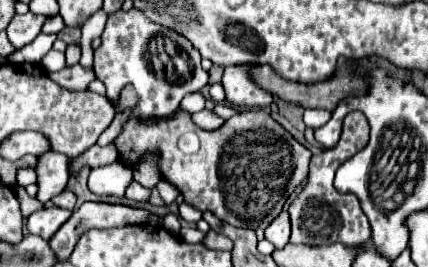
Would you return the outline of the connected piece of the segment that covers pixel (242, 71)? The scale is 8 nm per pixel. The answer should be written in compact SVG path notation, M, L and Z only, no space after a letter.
M238 64L228 66L222 76L222 84L226 90L226 100L234 106L248 106L248 108L264 108L272 104L272 94L256 84L250 74L254 64Z

